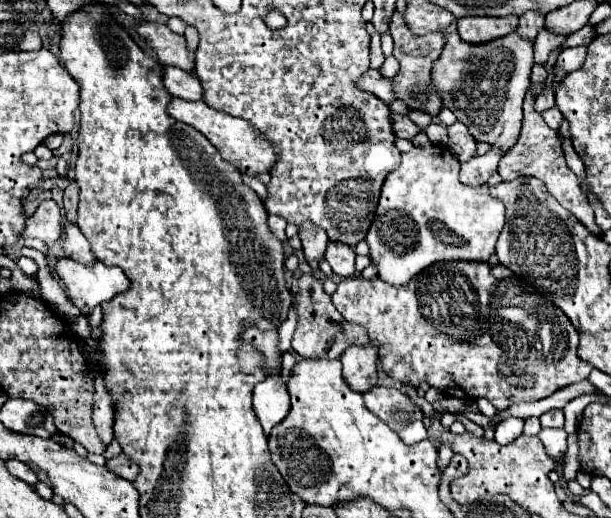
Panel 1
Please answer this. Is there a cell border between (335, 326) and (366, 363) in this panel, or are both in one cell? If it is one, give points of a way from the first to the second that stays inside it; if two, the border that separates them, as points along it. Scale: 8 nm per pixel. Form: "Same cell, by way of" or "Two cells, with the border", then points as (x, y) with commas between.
Two cells, with the border (340, 360), (341, 354), (344, 354), (345, 350), (348, 350), (350, 347), (353, 347), (354, 345), (366, 346), (371, 344)

